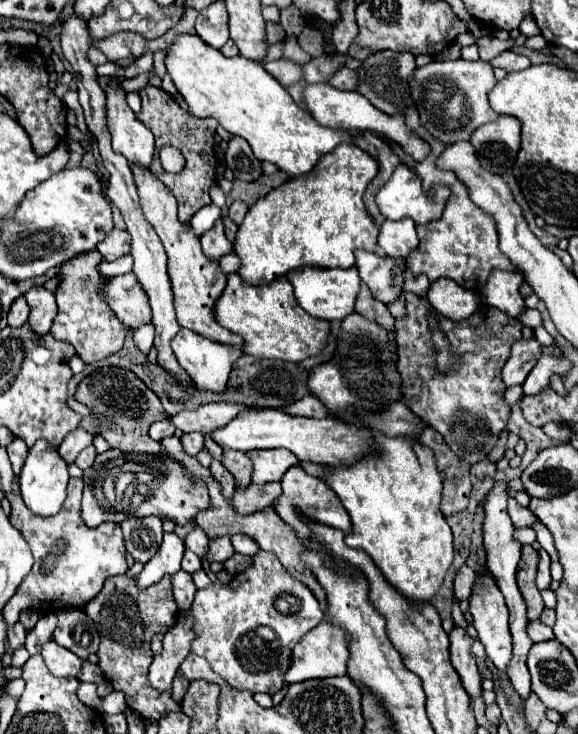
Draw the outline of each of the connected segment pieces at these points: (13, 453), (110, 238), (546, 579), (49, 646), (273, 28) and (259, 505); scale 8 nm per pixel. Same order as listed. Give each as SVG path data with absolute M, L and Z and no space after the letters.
M15 438L15 440L7 446L7 454L9 454L9 460L11 460L11 464L13 464L15 476L19 476L21 466L23 466L23 462L25 462L25 458L27 458L27 452L29 452L29 448L27 448L19 438Z
M113 228L111 234L107 234L107 238L103 242L99 242L97 250L101 252L101 256L105 260L117 260L131 252L131 236L127 230Z
M543 548L539 550L539 556L541 556L541 560L539 560L539 570L537 570L537 588L545 590L551 584L551 574L549 574L551 560L549 560L549 554Z
M53 640L43 646L41 656L45 658L45 666L51 670L51 674L59 678L77 678L83 668L83 660L79 660L77 654L73 654L71 650L65 650Z
M269 24L269 26L267 26L267 44L269 44L269 46L281 42L283 36L285 36L285 34L283 34L283 28L281 28L279 24Z
M251 482L247 488L235 490L231 502L235 502L235 510L239 510L241 514L251 514L251 512L263 510L267 506L273 506L273 502L279 494L281 494L279 482L267 482L263 486Z

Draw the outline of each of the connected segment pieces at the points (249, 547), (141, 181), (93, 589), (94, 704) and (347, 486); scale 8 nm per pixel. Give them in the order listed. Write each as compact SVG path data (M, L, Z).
M235 534L235 536L231 536L231 544L233 544L235 552L245 554L245 556L253 556L253 554L259 552L259 546L257 546L249 536L245 536L245 534Z
M131 168L133 176L135 176L135 184L139 190L139 198L141 198L141 208L143 208L143 216L145 220L155 228L157 236L161 238L165 252L167 252L167 268L169 268L169 278L171 278L171 286L173 286L173 296L175 296L175 310L177 310L177 322L209 340L215 340L219 344L227 344L227 346L237 346L243 350L245 342L229 332L227 328L219 326L219 322L215 322L215 302L219 300L219 296L223 294L225 286L227 286L227 276L221 272L219 264L209 260L207 256L203 256L199 238L191 232L189 224L181 224L177 220L177 202L171 196L171 192L167 190L167 186L163 186L163 182L159 182L149 170L145 168Z
M71 478L67 488L67 500L63 508L49 518L35 516L21 500L19 494L7 492L11 502L11 524L23 534L25 542L31 548L35 558L33 570L19 584L13 598L3 608L3 618L7 626L13 626L19 620L19 614L25 610L44 611L63 610L63 608L83 608L99 590L103 588L105 578L113 574L125 574L129 570L125 562L125 546L121 528L113 522L107 522L97 528L89 528L81 518L81 494L83 480Z
M81 682L81 702L93 710L101 708L101 698L97 696L97 686Z
M379 430L373 432L377 442L383 446L383 454L363 458L353 468L333 468L333 472L325 476L325 482L339 496L353 522L353 532L345 536L345 544L349 548L365 550L375 562L375 566L381 570L383 578L409 602L427 604L443 586L445 574L453 564L451 528L439 510L441 476L437 472L435 458L429 448L415 444L405 436L389 438Z

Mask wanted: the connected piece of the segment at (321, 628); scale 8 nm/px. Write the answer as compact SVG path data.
M321 622L295 644L293 654L291 654L291 666L285 674L285 682L295 684L295 682L303 682L303 680L311 680L311 678L343 676L343 674L347 674L347 660L349 660L349 650L347 650L345 632L339 626Z

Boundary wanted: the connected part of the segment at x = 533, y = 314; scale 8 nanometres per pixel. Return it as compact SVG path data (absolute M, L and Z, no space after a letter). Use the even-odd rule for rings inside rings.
M531 308L525 310L525 314L521 316L521 322L523 322L525 326L529 326L529 328L539 328L539 326L543 326L543 318L541 318L539 310L531 310Z

